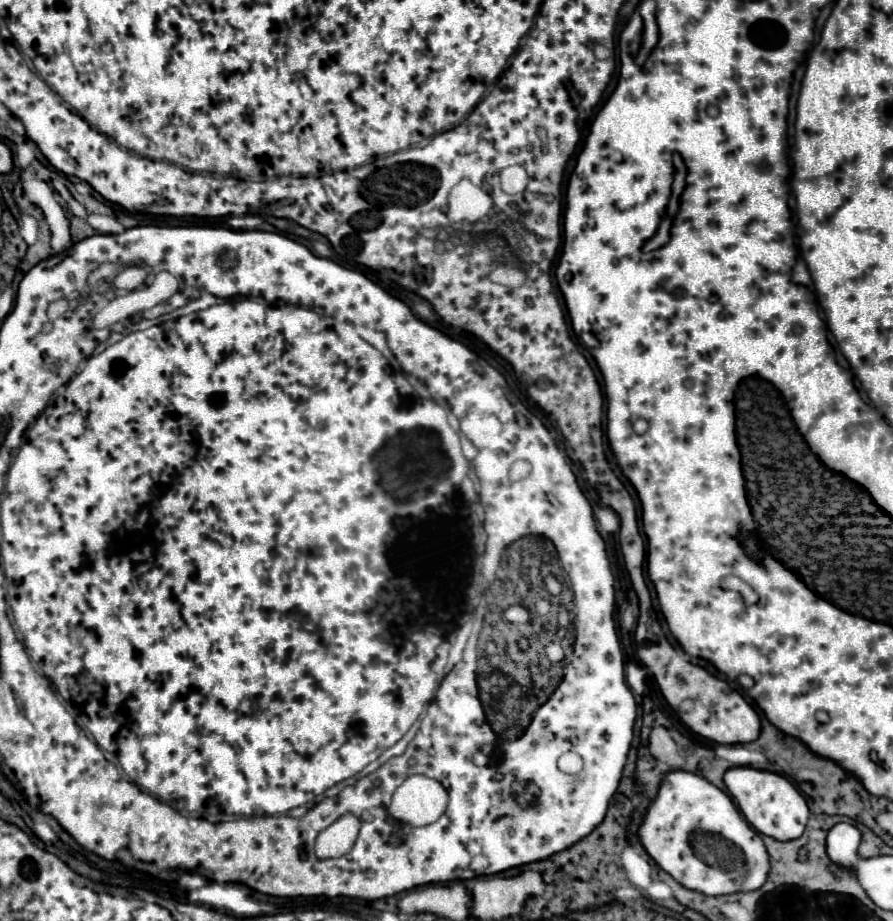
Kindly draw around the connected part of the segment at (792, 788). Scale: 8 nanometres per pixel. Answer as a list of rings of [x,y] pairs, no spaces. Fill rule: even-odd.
[[[733,767],[725,773],[725,785],[745,819],[759,833],[777,841],[789,841],[803,834],[810,816],[808,805],[797,786],[783,775],[751,767]]]

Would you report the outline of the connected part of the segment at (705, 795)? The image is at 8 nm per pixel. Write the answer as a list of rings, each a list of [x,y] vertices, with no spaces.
[[[669,771],[663,777],[659,793],[639,827],[639,839],[661,869],[683,887],[705,895],[755,891],[767,881],[771,867],[763,839],[741,817],[733,801],[713,783],[689,771]]]

